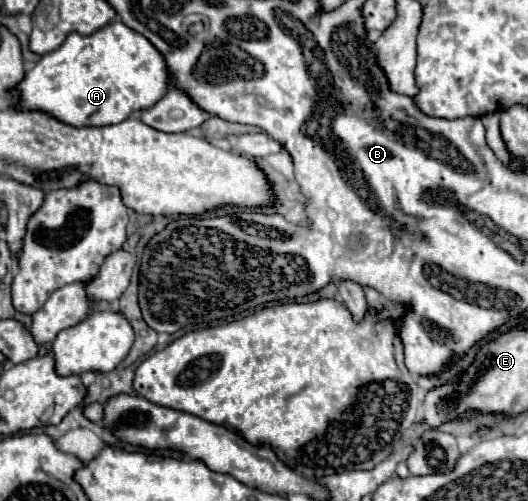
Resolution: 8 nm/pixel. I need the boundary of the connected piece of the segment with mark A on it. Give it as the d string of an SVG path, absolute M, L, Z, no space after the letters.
M111 22L91 36L77 32L55 52L41 56L19 84L19 106L45 110L71 126L105 126L129 118L133 112L151 108L169 92L169 66L163 54L139 32L123 22Z

